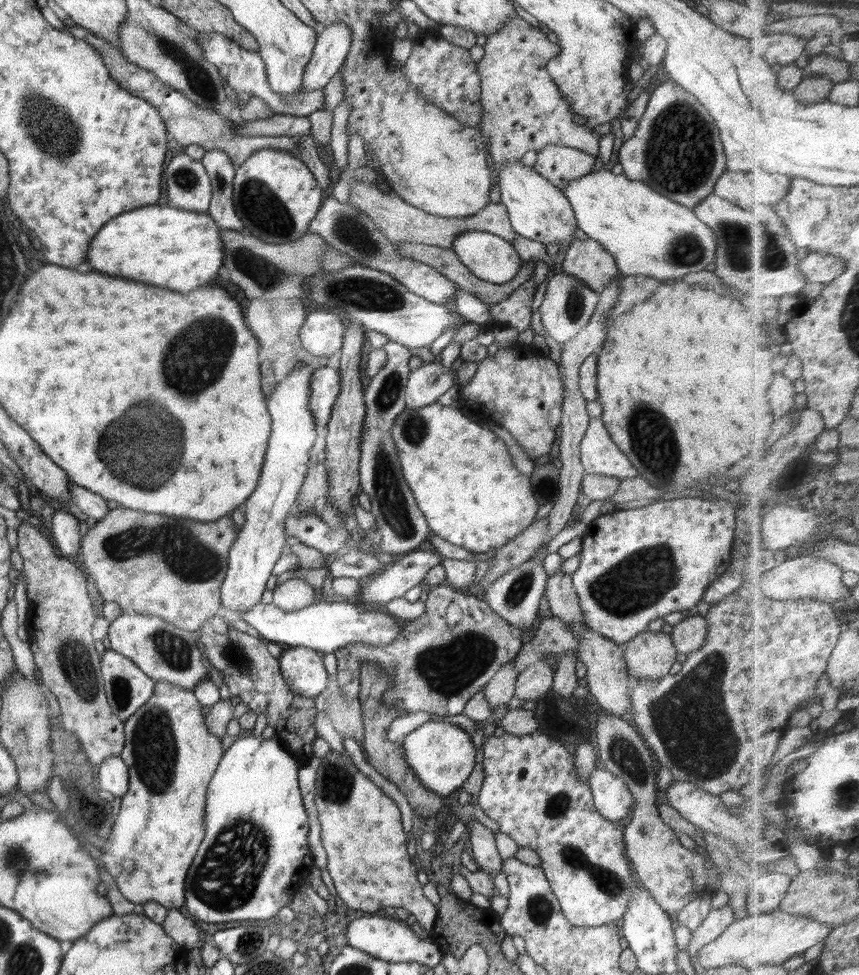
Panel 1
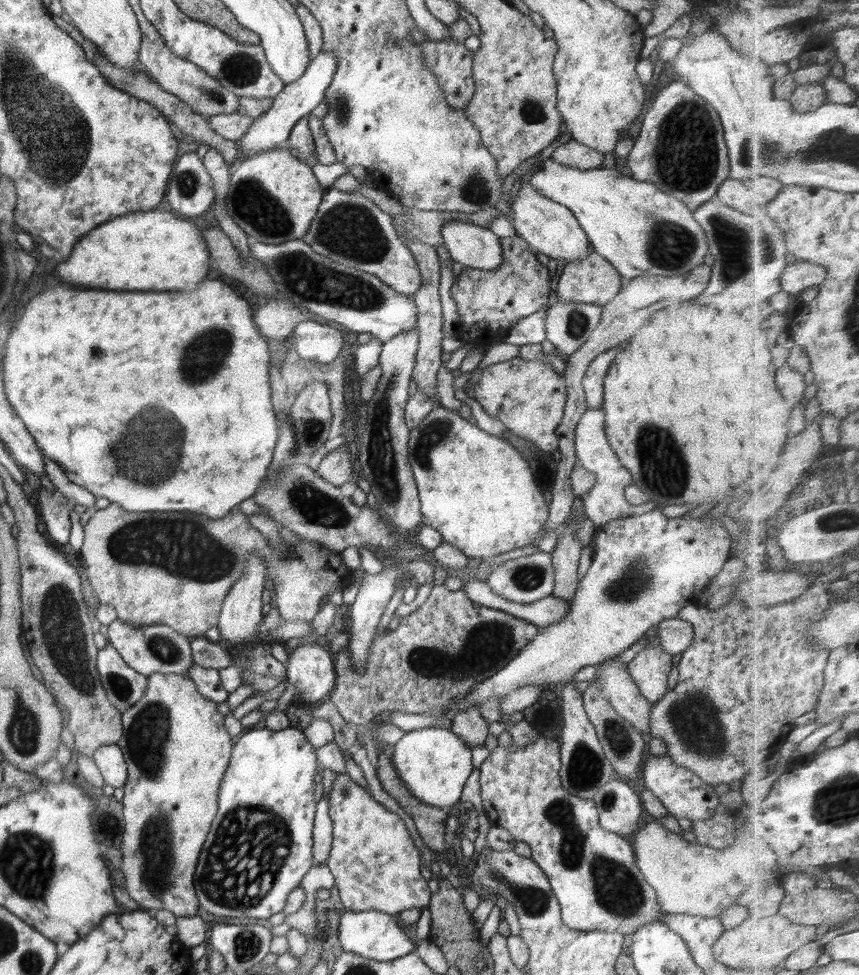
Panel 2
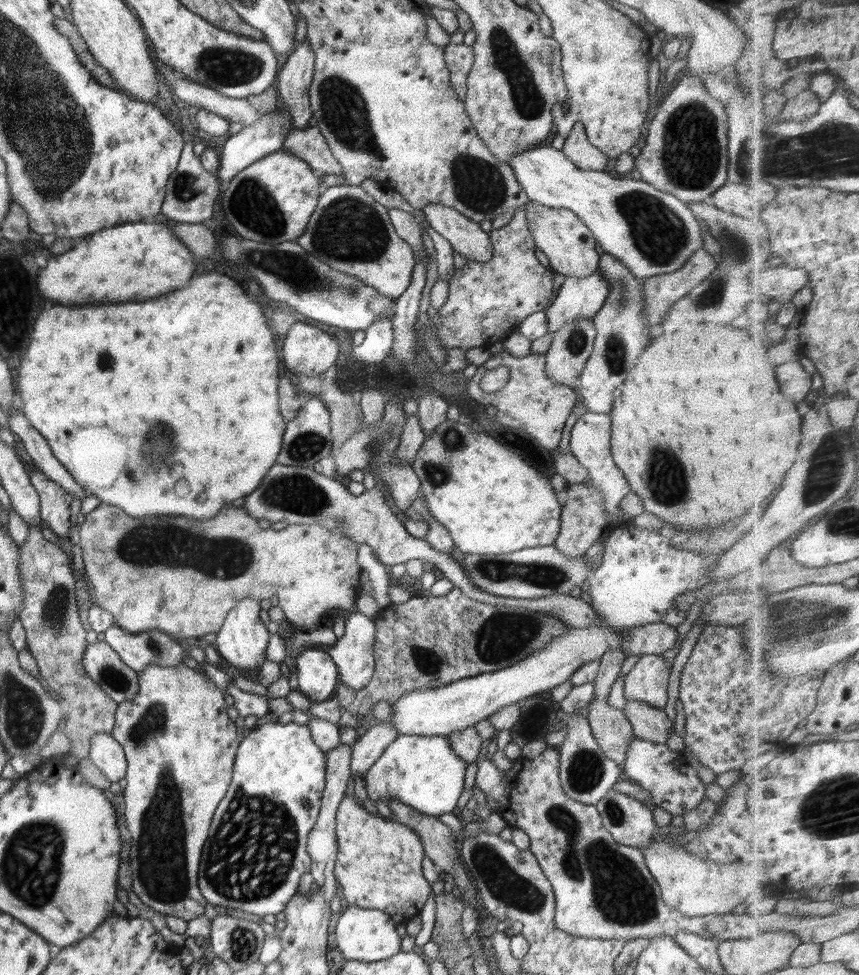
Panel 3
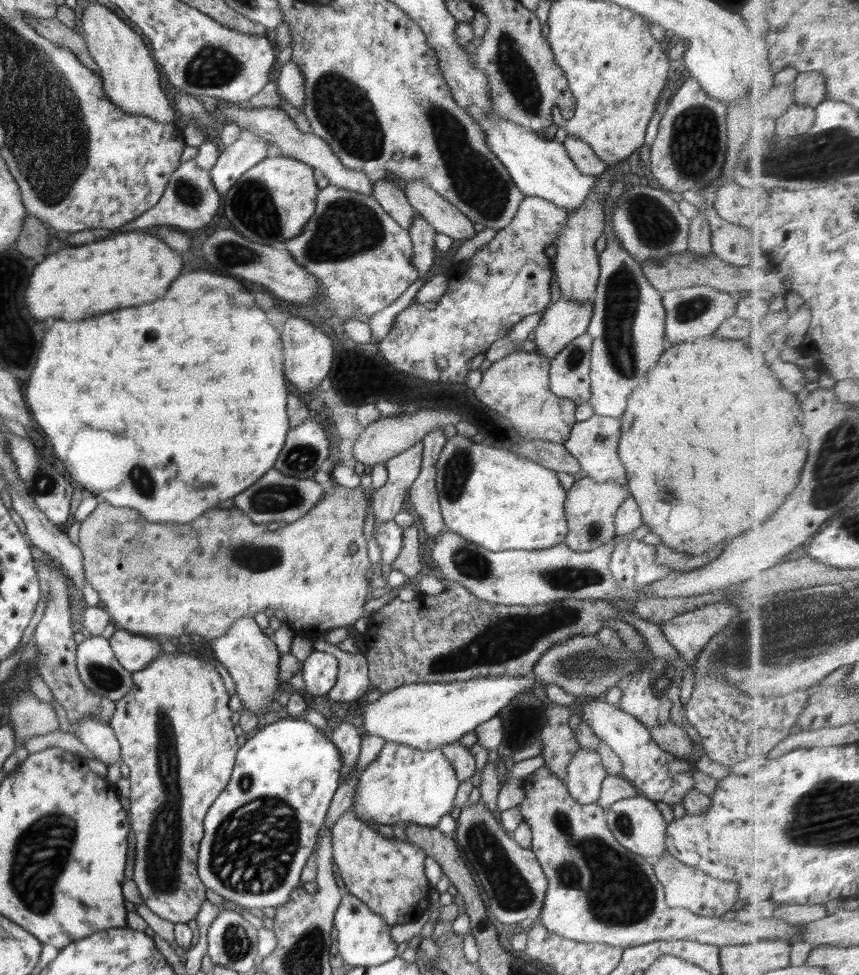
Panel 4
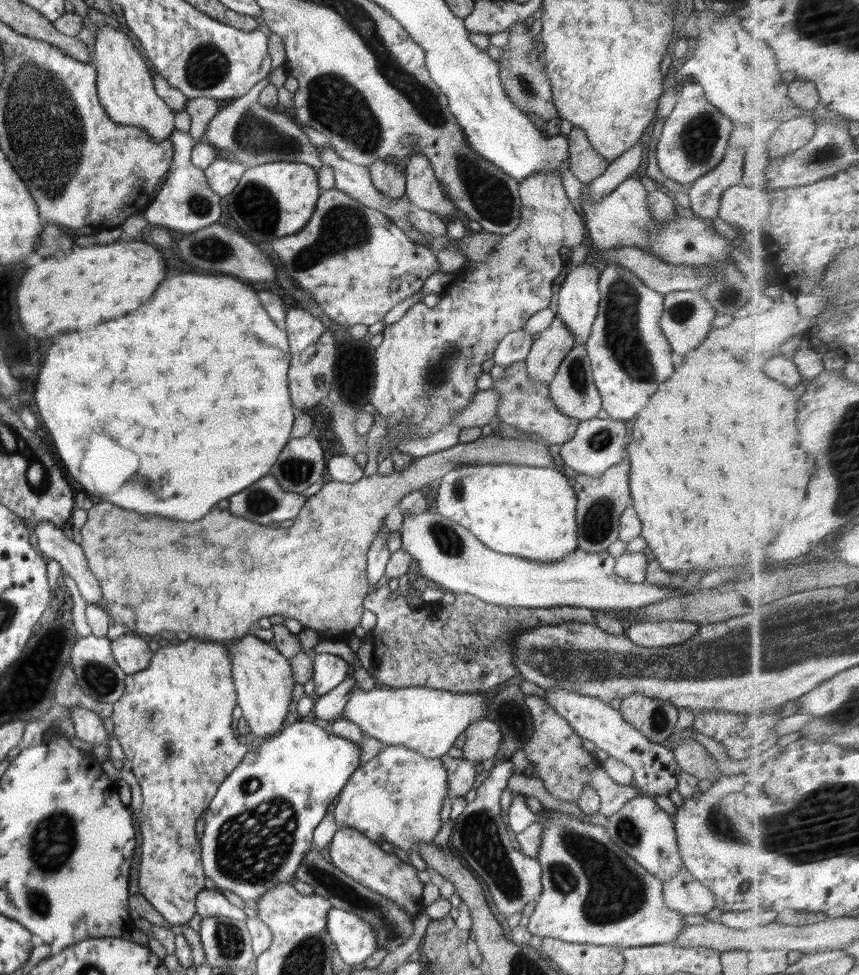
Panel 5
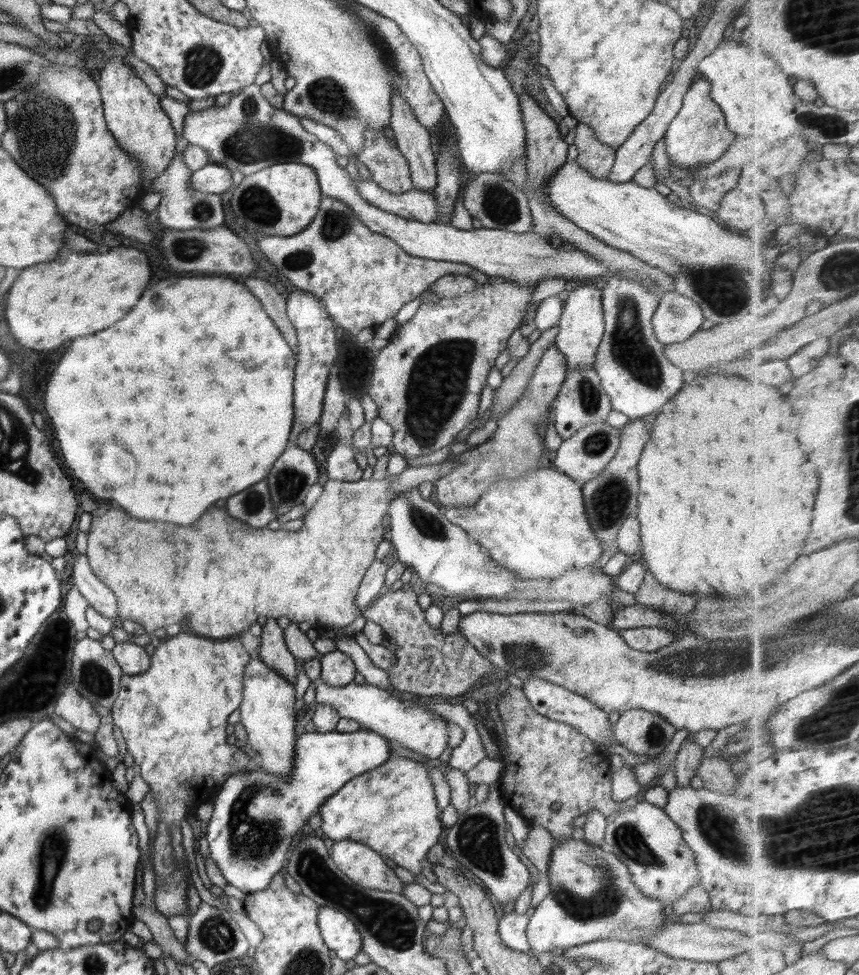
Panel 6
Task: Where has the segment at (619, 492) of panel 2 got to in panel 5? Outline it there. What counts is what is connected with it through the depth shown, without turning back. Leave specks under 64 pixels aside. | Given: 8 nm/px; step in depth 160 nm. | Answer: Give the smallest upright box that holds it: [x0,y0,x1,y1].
[560,417,628,480]

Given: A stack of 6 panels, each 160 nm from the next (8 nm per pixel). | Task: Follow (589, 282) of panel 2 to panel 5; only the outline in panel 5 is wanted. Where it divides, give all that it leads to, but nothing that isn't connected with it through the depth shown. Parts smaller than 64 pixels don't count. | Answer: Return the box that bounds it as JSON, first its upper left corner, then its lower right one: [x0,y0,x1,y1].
[525,313,576,384]

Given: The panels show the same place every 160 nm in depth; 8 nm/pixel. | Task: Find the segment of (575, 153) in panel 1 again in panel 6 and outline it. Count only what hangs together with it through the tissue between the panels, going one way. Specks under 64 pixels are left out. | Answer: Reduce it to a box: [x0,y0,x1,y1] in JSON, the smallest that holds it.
[575,123,615,179]

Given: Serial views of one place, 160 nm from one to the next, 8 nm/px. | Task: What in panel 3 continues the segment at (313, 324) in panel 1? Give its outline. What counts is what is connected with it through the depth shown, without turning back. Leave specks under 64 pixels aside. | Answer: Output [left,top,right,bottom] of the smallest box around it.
[282,322,338,376]

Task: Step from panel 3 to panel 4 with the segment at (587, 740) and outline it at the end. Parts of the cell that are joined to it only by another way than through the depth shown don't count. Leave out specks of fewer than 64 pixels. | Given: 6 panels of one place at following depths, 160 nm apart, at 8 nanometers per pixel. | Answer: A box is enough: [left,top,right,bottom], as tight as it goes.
[564,747,606,804]

